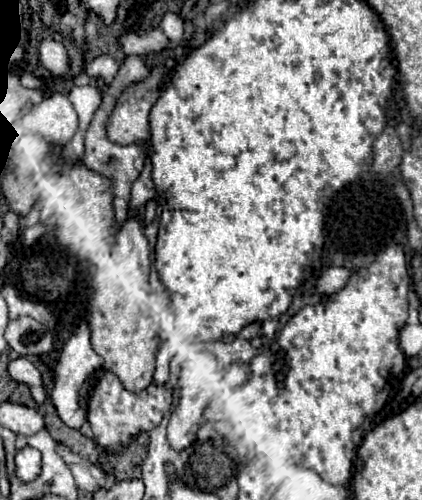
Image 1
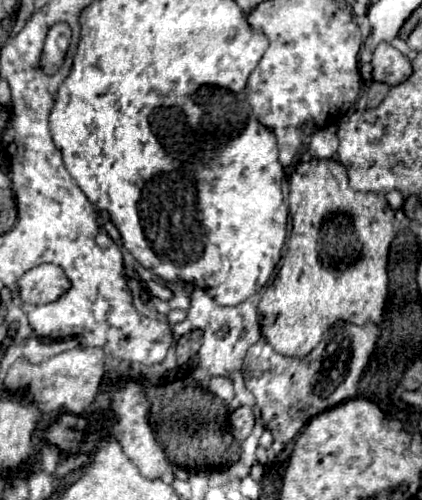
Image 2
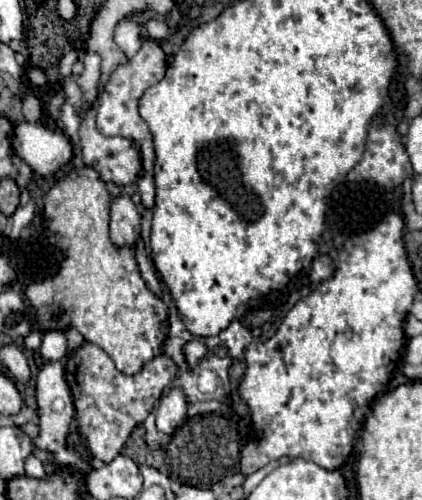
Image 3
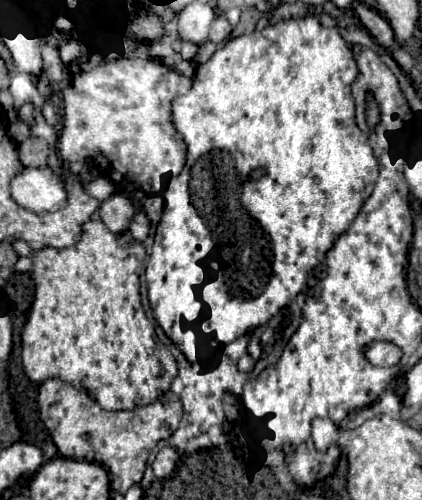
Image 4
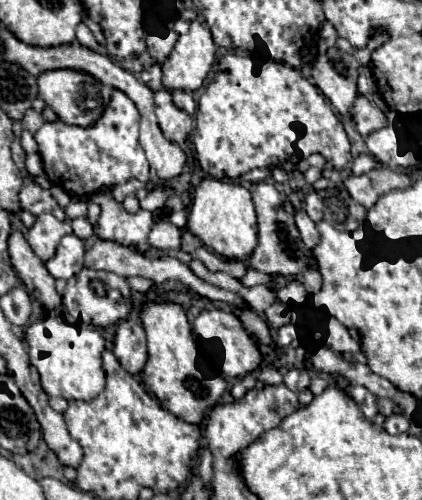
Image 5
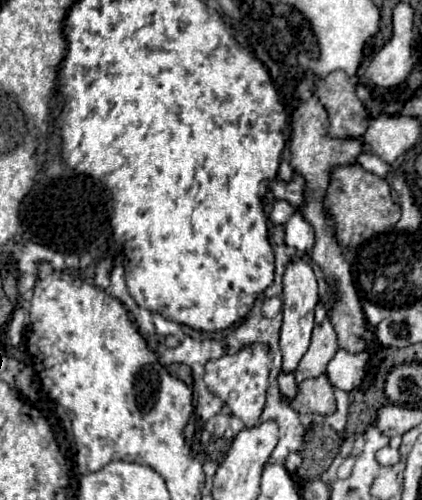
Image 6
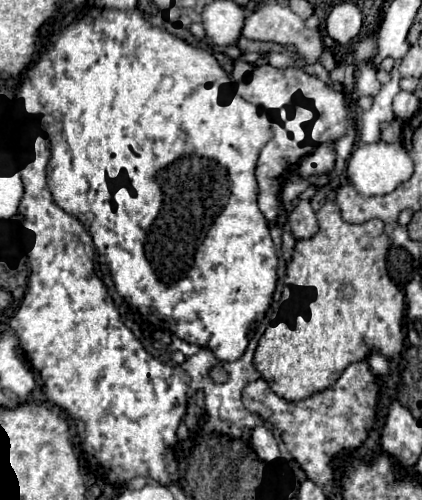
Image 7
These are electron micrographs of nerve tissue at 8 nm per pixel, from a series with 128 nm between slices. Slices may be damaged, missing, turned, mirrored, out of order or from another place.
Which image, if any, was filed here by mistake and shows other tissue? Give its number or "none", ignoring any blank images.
5

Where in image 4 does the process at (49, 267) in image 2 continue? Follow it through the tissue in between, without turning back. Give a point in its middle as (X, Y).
(383, 354)

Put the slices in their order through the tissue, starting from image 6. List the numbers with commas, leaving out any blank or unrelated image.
6, 1, 3, 7, 4, 2

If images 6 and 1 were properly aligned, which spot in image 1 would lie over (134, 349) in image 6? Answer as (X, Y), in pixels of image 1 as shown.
(290, 354)

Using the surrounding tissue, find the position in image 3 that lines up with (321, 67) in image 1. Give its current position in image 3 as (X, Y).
(314, 56)

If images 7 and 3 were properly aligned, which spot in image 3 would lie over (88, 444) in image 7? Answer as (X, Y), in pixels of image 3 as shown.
(348, 424)

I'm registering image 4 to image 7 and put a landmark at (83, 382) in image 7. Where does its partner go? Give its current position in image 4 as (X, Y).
(344, 390)

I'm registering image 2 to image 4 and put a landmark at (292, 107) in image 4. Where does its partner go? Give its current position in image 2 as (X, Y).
(139, 57)

